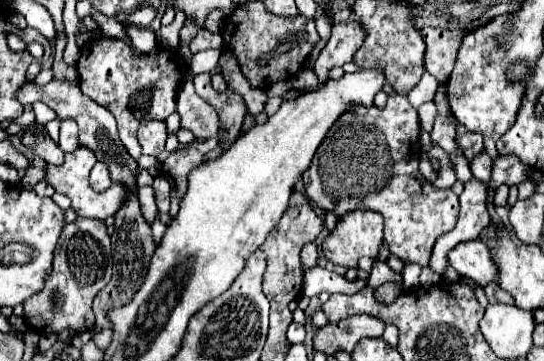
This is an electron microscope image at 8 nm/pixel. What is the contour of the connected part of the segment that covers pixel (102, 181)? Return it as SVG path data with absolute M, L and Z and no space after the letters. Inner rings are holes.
M101 161L91 169L91 187L95 191L105 191L111 185L111 177L107 171L107 165L103 165Z

